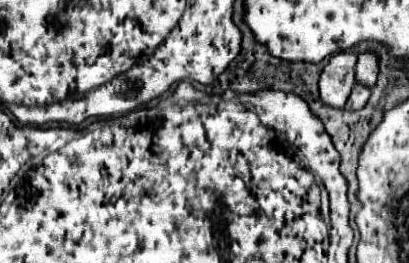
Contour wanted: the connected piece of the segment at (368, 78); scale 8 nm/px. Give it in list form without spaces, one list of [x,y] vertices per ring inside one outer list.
[[[359,53],[355,75],[359,83],[373,87],[379,75],[379,57],[375,53]]]

